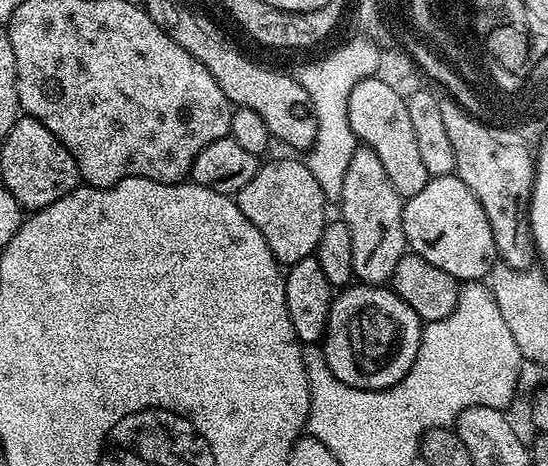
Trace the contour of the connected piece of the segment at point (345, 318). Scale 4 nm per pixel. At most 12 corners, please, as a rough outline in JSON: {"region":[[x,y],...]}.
{"region":[[351,284],[330,303],[324,353],[352,388],[412,368],[421,318],[393,289]]}

